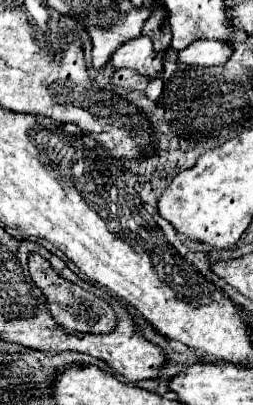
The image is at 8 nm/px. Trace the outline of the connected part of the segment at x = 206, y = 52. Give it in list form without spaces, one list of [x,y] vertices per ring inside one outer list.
[[[195,40],[191,46],[179,52],[179,62],[183,64],[197,64],[197,66],[223,66],[233,48],[225,42],[215,40]]]

